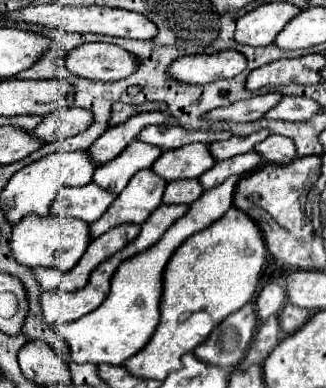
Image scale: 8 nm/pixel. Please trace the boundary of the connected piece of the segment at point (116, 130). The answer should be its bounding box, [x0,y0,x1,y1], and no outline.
[87,112,173,164]

